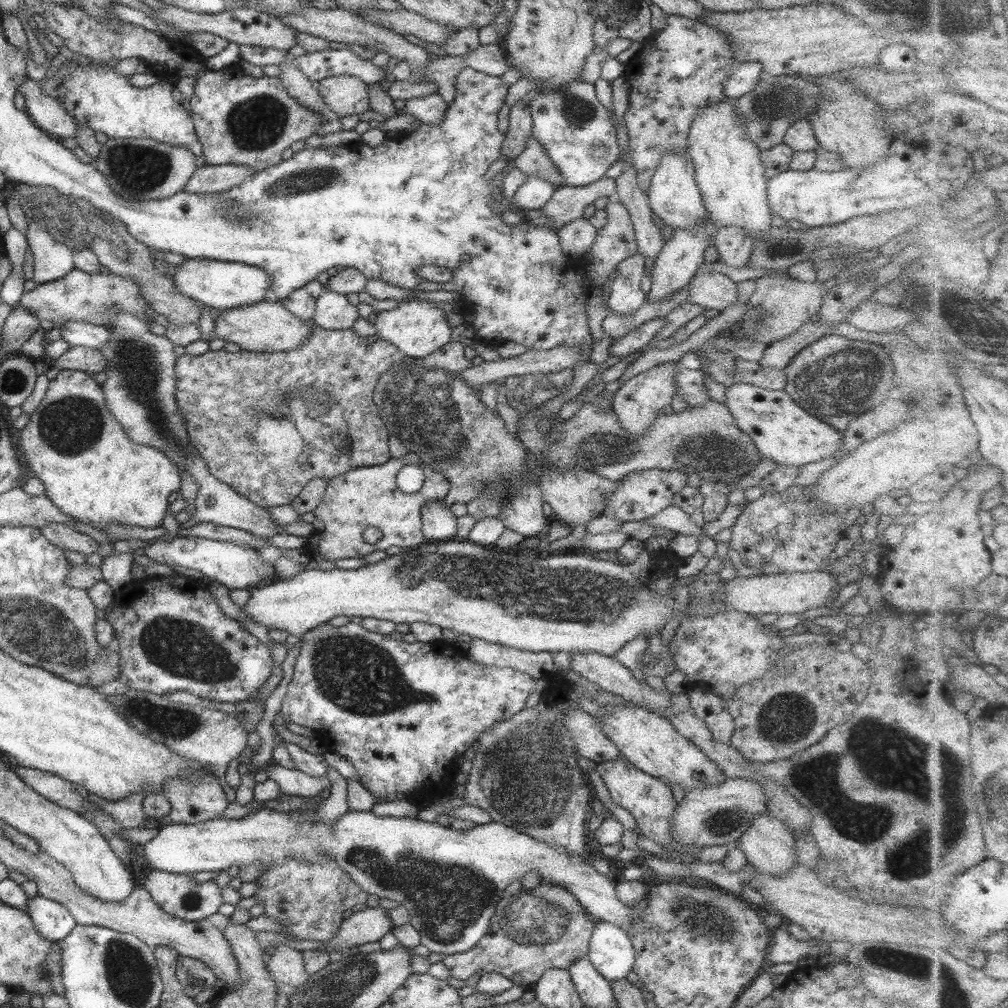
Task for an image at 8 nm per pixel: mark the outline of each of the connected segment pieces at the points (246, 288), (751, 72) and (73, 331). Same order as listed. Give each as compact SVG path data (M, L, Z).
M190 258L174 268L176 290L194 298L212 310L228 310L271 299L270 277L258 266L239 262L222 262L206 258Z
M759 61L741 63L724 81L724 94L727 99L740 98L752 92L758 85L758 81L764 77L762 64Z
M64 321L56 326L62 330L62 340L73 347L83 346L98 350L110 339L110 330L84 321Z

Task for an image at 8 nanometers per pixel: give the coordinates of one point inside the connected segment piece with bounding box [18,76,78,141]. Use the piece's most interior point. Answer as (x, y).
(47, 112)

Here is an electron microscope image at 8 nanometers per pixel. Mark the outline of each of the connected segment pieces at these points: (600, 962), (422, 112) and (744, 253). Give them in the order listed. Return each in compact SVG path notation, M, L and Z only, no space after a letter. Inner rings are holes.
M598 920L596 924L587 958L610 983L626 979L635 962L635 950L627 931L612 922Z
M438 92L422 96L422 98L411 98L406 101L406 105L395 115L402 116L410 114L423 124L438 125L445 116L444 112L448 110L448 106Z
M726 226L714 231L713 244L718 251L719 261L732 268L741 268L748 265L754 238L746 234L744 228Z

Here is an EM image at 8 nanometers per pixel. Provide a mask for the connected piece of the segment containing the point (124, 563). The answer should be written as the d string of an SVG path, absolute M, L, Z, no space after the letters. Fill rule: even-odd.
M138 552L112 553L103 558L100 572L103 580L112 587L114 592L125 588L134 580L132 574L132 560L137 557Z

